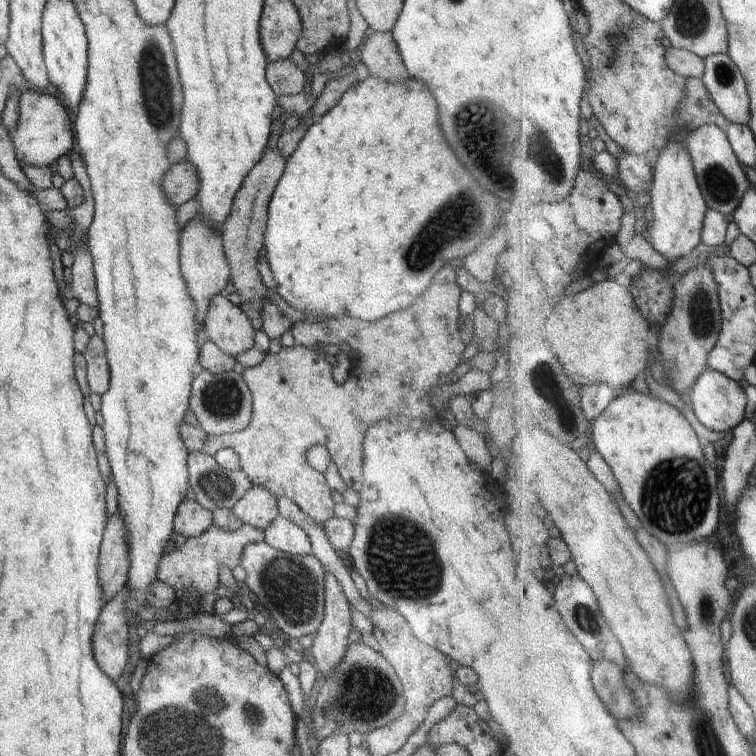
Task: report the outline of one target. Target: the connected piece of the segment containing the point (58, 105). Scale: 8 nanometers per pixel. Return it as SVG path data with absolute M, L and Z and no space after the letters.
M28 89L19 98L18 124L14 130L9 130L10 140L14 144L16 158L26 166L53 167L56 160L72 150L74 134L72 122L62 102L42 91Z

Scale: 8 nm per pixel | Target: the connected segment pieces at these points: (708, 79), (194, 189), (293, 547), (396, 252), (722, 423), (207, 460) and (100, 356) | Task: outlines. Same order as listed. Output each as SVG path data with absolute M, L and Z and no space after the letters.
M729 54L705 58L704 82L712 98L731 123L750 125L753 106L751 92L744 73Z
M178 162L168 168L162 178L162 190L166 200L174 207L182 206L196 198L200 188L200 178L192 162Z
M278 515L264 534L265 541L276 550L291 555L312 555L310 539L306 532L283 516Z
M369 75L365 80L352 85L340 99L340 102L329 110L322 118L311 124L300 140L298 148L294 150L294 154L285 160L286 166L284 174L280 177L274 194L270 198L268 204L268 224L264 230L264 251L266 262L272 270L274 282L276 282L276 290L286 302L307 315L320 315L322 317L338 317L352 316L354 318L374 323L394 310L406 310L410 308L420 294L426 292L426 288L432 284L434 276L438 272L438 268L432 266L416 266L410 268L408 266L408 252L414 244L414 240L422 234L422 230L428 226L428 222L432 220L432 216L446 206L452 198L458 198L462 190L470 188L472 176L468 176L468 172L464 172L464 166L460 166L456 162L456 156L450 154L450 150L446 148L448 144L444 144L440 126L438 126L438 112L436 112L436 102L432 100L432 94L424 88L424 82L414 80L414 78L406 78L404 82L384 82L376 76Z
M710 367L700 374L700 380L696 381L694 390L690 392L688 403L697 419L712 430L734 431L747 419L748 394L746 394L746 389L742 388L740 381L732 380L732 377Z
M189 452L186 467L189 472L189 486L196 496L196 500L202 505L202 508L214 512L218 509L231 509L253 484L248 480L246 473L240 469L234 472L223 469L210 456L203 452Z
M98 335L90 337L83 355L87 364L86 390L102 396L111 382L104 339Z

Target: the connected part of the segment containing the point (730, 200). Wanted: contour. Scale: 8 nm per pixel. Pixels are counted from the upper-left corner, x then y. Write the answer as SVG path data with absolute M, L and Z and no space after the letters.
M708 124L694 130L688 136L688 152L692 154L696 174L698 174L704 196L707 197L708 206L726 216L734 215L754 185L750 182L746 166L735 151L727 131L718 125L708 126Z

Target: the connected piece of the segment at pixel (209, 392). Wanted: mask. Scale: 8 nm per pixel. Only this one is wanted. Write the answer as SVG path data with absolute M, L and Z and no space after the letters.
M198 369L191 384L189 408L206 435L222 436L240 432L250 424L253 400L244 377L235 371L212 374L208 370Z

